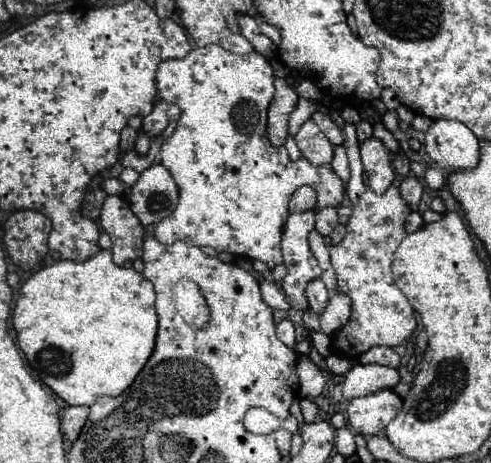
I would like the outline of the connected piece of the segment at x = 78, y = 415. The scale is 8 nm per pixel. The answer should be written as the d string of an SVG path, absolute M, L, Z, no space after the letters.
M67 406L63 410L63 422L61 424L63 424L63 432L69 440L77 438L87 416L89 416L89 406Z

